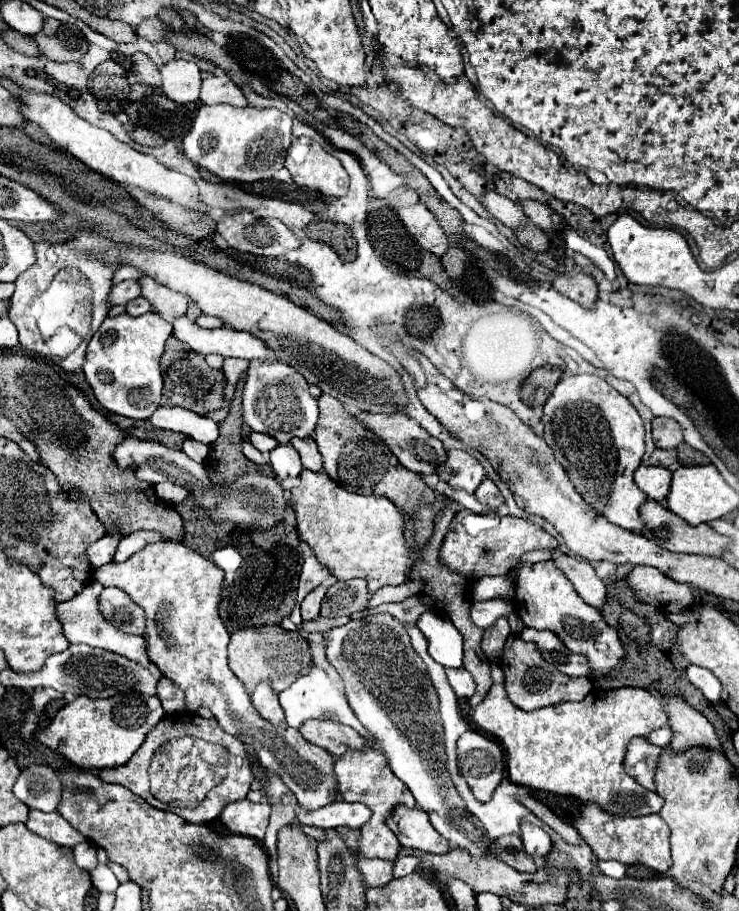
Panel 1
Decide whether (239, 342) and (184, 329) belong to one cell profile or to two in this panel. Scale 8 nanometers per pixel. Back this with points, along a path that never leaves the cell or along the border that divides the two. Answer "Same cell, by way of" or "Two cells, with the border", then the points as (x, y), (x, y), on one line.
Same cell, by way of (212, 340)

